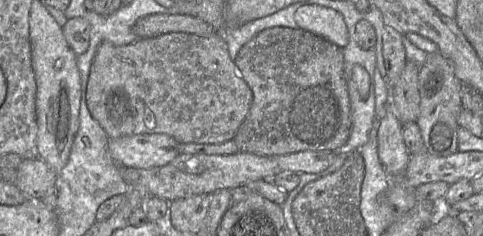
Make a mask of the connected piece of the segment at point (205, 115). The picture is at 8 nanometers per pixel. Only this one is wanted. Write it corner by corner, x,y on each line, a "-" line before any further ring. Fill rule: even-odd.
173,32
117,46
103,41
92,61
86,103
109,139
136,134
167,134
178,143
215,144
233,140
253,102
253,92
229,56
223,33
208,36

